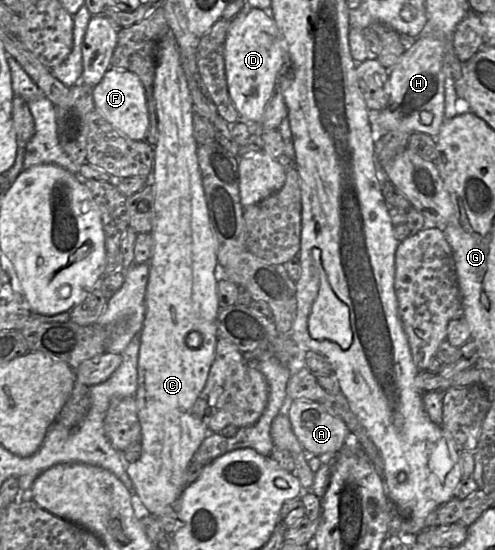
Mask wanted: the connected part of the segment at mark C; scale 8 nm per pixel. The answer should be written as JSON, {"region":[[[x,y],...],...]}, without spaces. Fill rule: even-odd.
{"region":[[[171,29],[157,46],[153,97],[158,118],[158,141],[154,146],[154,165],[150,179],[155,197],[155,216],[151,231],[154,250],[149,261],[146,312],[141,331],[138,388],[135,395],[142,432],[142,454],[139,460],[128,463],[127,473],[133,483],[135,495],[151,515],[158,516],[166,506],[173,506],[180,499],[186,487],[188,466],[206,437],[208,427],[194,414],[194,404],[206,386],[216,356],[219,338],[217,316],[220,310],[217,283],[221,279],[216,271],[217,242],[202,184],[198,144],[194,137],[193,102],[179,48]],[[191,332],[201,335],[200,347],[193,348],[188,344],[187,337]]]}

